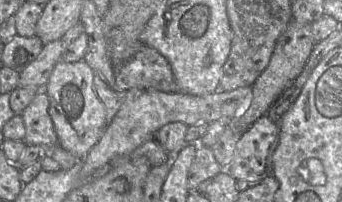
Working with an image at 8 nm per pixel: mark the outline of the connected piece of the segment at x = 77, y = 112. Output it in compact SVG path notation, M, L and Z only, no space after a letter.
M59 60L44 88L49 99L48 114L61 146L81 160L100 139L106 125L105 108L94 89L94 74L86 62Z

